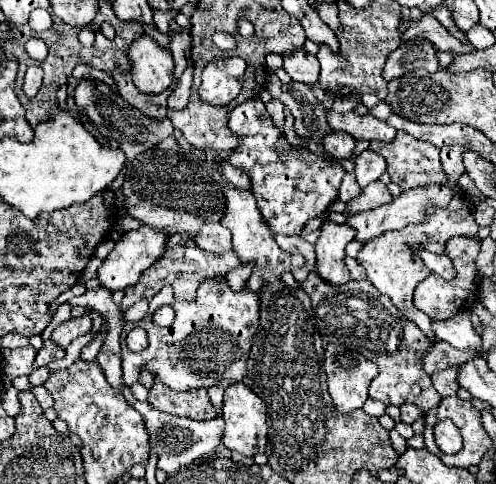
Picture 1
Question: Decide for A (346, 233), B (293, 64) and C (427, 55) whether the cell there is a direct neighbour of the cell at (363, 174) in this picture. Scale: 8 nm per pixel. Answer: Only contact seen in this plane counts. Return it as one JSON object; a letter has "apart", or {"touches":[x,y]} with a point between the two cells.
{"A":"apart","B":"apart","C":"apart"}

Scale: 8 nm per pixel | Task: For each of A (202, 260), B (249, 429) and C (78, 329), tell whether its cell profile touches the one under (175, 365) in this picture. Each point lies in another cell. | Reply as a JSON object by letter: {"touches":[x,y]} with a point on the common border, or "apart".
{"A":{"touches":[195,292]},"B":{"touches":[234,382]},"C":"apart"}

